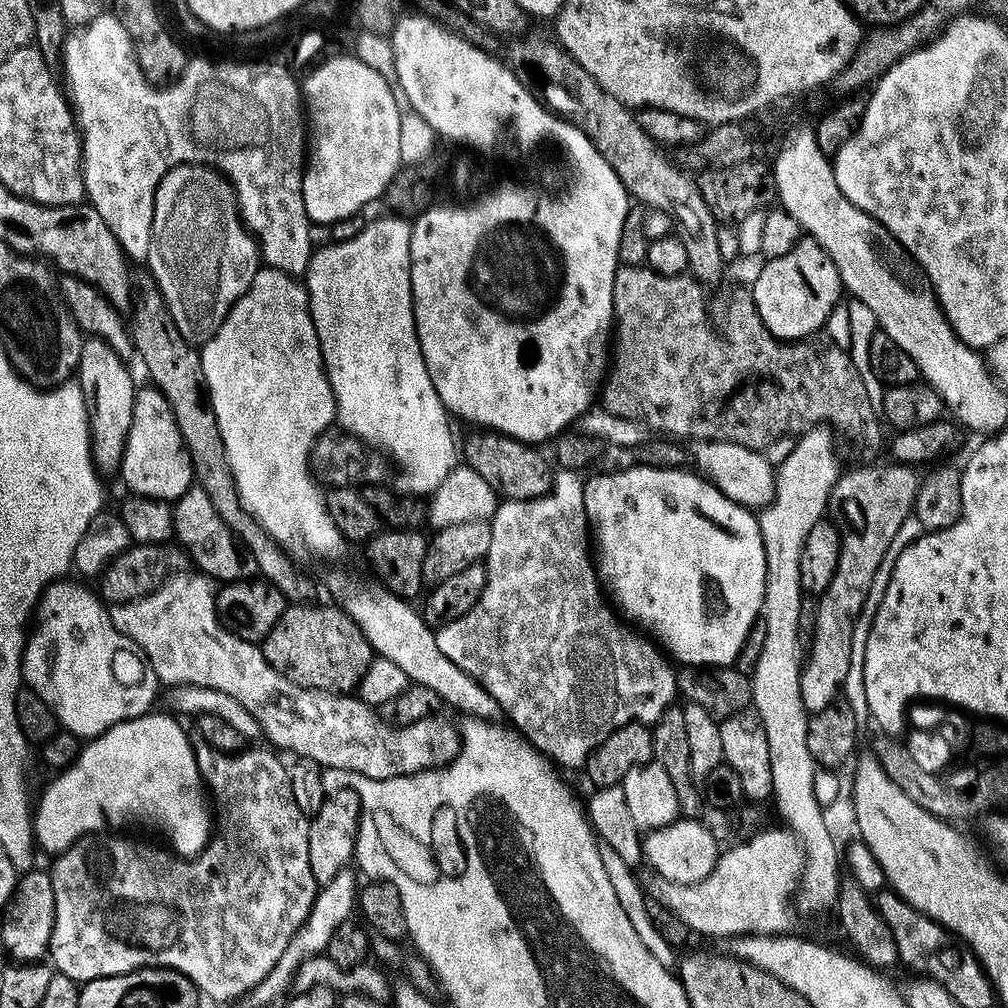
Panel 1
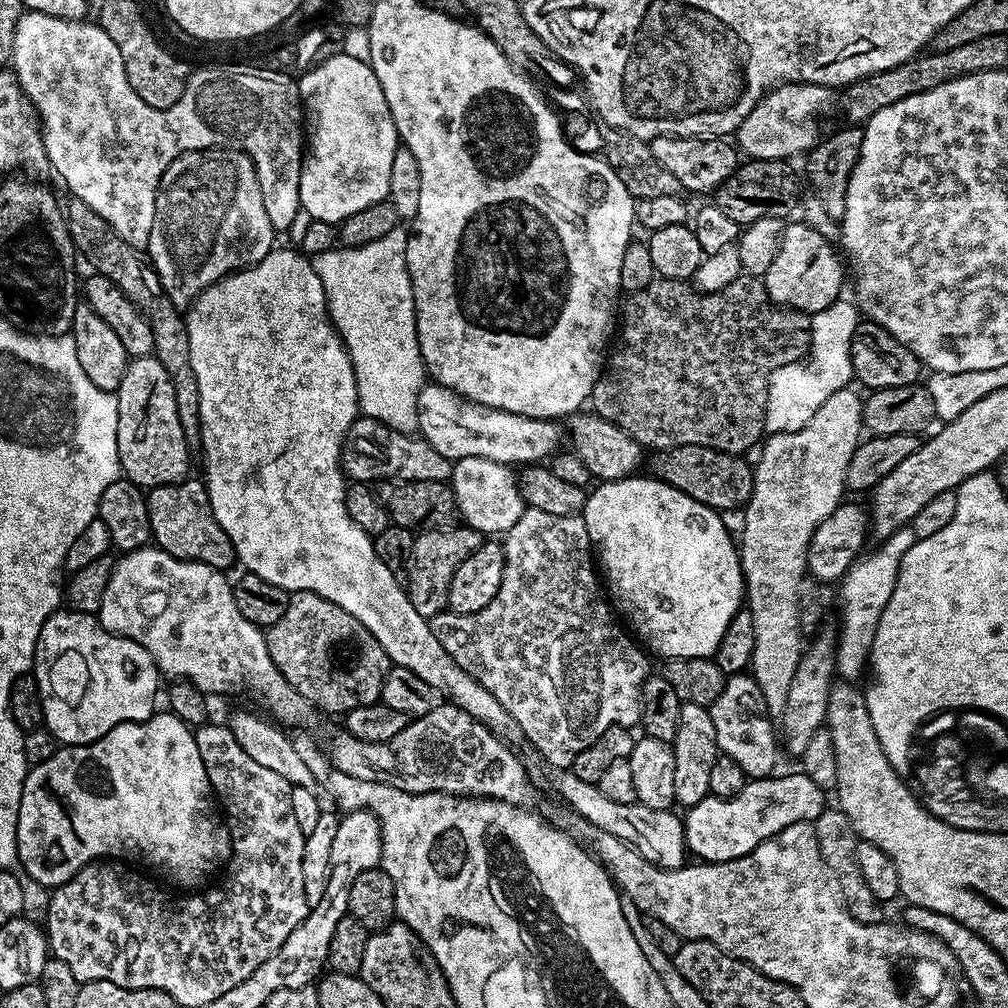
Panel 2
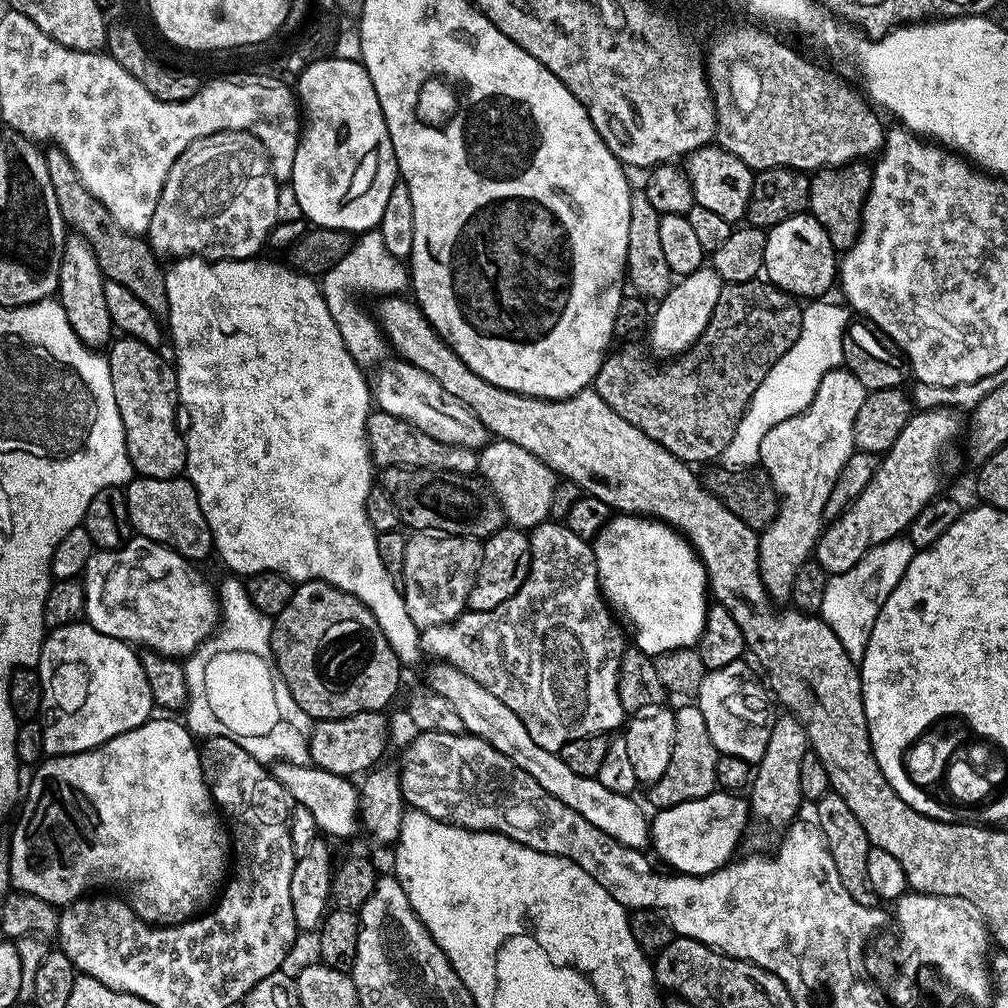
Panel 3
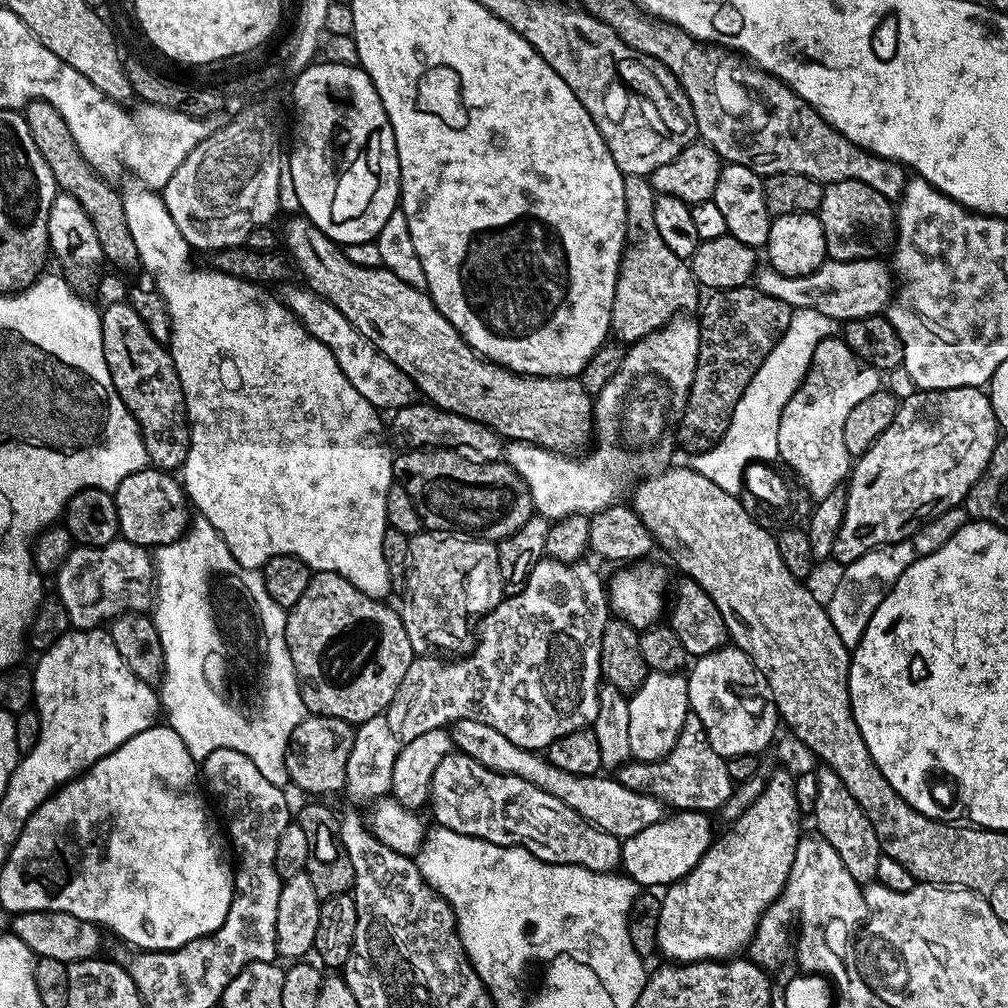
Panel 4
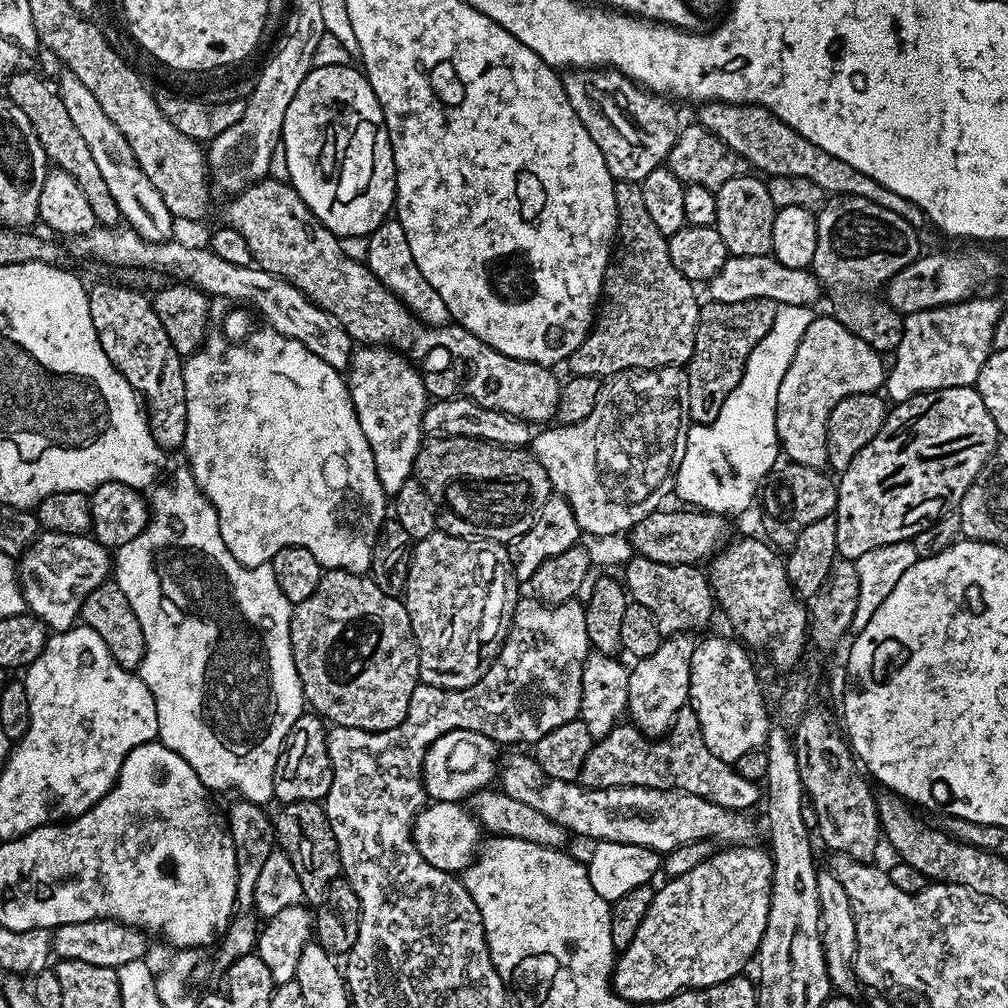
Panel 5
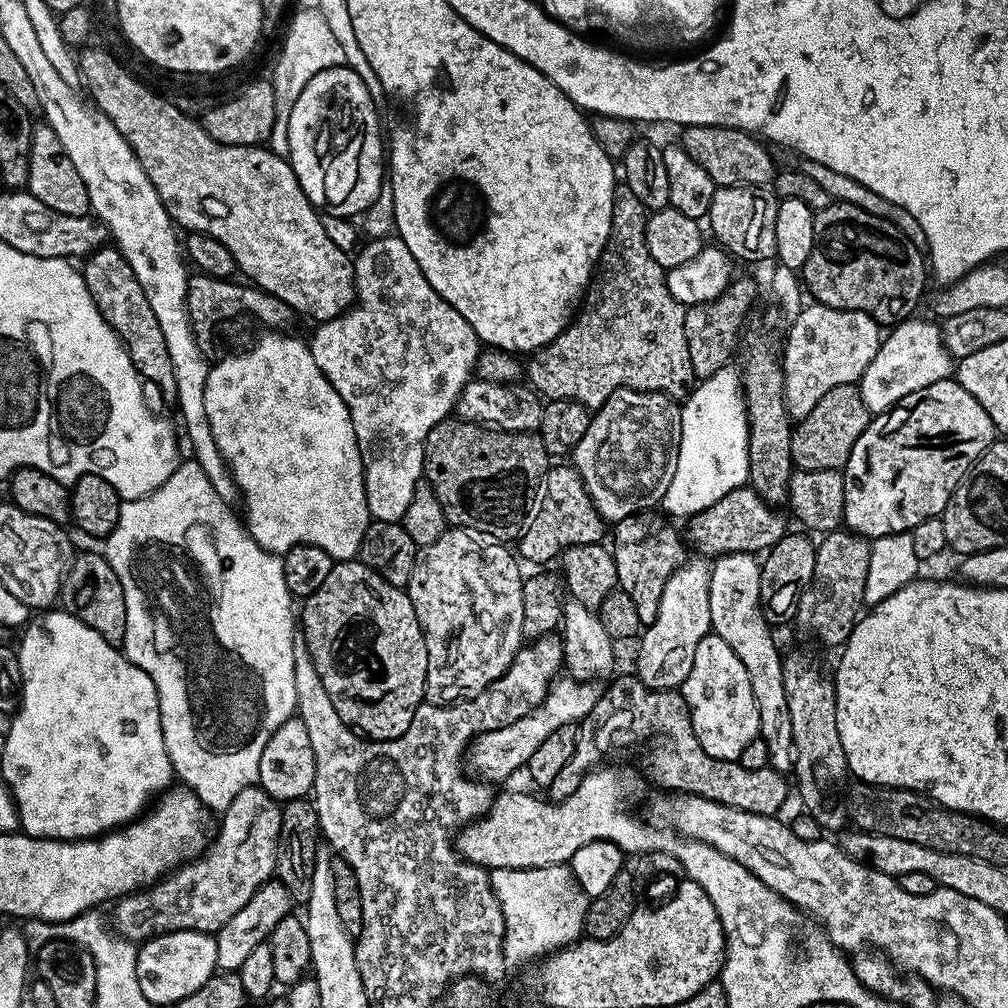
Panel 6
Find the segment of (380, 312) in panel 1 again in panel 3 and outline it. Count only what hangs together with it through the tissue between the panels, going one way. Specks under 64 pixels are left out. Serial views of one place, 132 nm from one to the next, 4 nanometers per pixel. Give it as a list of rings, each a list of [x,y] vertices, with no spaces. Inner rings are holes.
[[[378,230],[365,232],[353,243],[350,254],[342,258],[322,277],[322,291],[326,298],[326,306],[342,334],[342,342],[346,342],[348,353],[361,366],[375,365],[385,359],[386,337],[371,315],[368,316],[356,305],[352,292],[377,292],[383,298],[389,294],[400,294],[409,287],[410,272],[405,261],[399,260],[390,250],[386,250],[386,242],[382,242],[382,234]]]

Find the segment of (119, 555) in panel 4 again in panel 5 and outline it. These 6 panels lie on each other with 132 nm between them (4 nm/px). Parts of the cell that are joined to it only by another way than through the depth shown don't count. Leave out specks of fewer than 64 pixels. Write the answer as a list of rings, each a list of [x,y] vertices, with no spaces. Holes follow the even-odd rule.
[[[41,531],[18,560],[20,592],[24,595],[27,611],[37,616],[42,623],[47,624],[53,633],[65,632],[67,628],[77,623],[82,610],[82,602],[86,602],[88,595],[98,590],[98,586],[102,586],[109,579],[113,564],[114,560],[109,549],[102,547],[95,535],[79,536],[78,534]]]

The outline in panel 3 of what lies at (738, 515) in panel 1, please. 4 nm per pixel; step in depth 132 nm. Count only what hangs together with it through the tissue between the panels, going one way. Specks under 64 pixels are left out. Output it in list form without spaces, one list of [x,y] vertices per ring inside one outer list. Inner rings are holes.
[[[616,514],[609,519],[604,525],[603,530],[596,535],[596,539],[591,541],[592,553],[596,559],[596,577],[600,579],[600,591],[604,593],[605,601],[610,605],[613,613],[622,615],[628,619],[628,624],[632,627],[632,636],[634,639],[634,647],[638,651],[642,651],[645,655],[655,658],[661,656],[663,652],[670,650],[678,650],[679,648],[696,648],[700,642],[700,635],[706,626],[706,614],[710,607],[710,589],[708,587],[708,575],[704,569],[704,563],[700,561],[700,557],[696,555],[695,548],[684,539],[681,533],[670,527],[668,524],[662,523],[660,520],[654,520],[647,516],[630,516],[627,514]]]

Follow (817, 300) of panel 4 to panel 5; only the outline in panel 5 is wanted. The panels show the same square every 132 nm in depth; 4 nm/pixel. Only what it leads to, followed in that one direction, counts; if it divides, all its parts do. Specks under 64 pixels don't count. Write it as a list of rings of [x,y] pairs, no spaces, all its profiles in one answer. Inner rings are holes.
[[[986,250],[934,252],[931,255],[925,253],[888,281],[884,288],[884,297],[897,313],[905,316],[989,295],[994,292],[999,276],[1000,262]],[[772,255],[730,256],[722,270],[708,282],[709,296],[715,303],[733,304],[752,300],[771,300],[777,305],[811,307],[822,296],[820,282],[807,269],[783,266]]]

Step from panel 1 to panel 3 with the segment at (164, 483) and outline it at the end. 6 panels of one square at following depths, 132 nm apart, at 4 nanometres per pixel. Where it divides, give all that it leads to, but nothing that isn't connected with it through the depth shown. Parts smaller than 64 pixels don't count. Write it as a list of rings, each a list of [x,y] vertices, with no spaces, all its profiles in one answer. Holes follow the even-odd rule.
[[[121,335],[113,339],[106,352],[110,366],[110,378],[114,386],[114,402],[118,402],[118,414],[122,418],[122,426],[126,434],[126,450],[132,463],[132,471],[136,476],[149,476],[170,480],[185,471],[188,463],[188,446],[183,431],[176,429],[176,370],[160,357],[157,349],[146,346],[146,342],[138,342],[133,336]]]

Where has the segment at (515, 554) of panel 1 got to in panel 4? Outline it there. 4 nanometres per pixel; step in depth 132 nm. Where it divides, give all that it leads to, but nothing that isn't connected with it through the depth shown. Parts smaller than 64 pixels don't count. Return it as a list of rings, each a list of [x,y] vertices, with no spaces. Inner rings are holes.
[[[539,560],[523,588],[505,595],[480,621],[478,639],[470,654],[453,659],[456,660],[453,664],[443,664],[436,654],[414,658],[383,717],[370,718],[356,728],[350,762],[346,762],[347,795],[369,802],[387,797],[394,762],[398,754],[402,754],[402,746],[429,730],[445,729],[458,721],[486,722],[486,726],[494,726],[498,734],[506,734],[514,746],[533,750],[547,749],[549,744],[562,738],[562,734],[592,725],[598,714],[598,694],[602,687],[599,656],[602,634],[609,619],[605,581],[600,581],[599,574],[588,562],[563,564],[561,560]],[[548,672],[568,673],[551,676]]]

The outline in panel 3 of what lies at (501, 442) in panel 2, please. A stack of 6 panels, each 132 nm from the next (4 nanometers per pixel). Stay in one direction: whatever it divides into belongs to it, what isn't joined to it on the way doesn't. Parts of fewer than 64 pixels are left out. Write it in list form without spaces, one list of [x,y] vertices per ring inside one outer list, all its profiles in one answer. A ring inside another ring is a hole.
[[[399,358],[385,359],[376,370],[376,377],[371,377],[370,387],[379,411],[410,422],[418,430],[430,434],[430,438],[438,438],[438,442],[477,450],[489,443],[490,434],[486,426],[482,426],[482,422],[478,422],[473,412],[458,402],[454,394],[446,394],[446,390],[442,390],[442,386],[438,386],[438,381],[430,378],[426,370],[418,370],[418,366]]]

